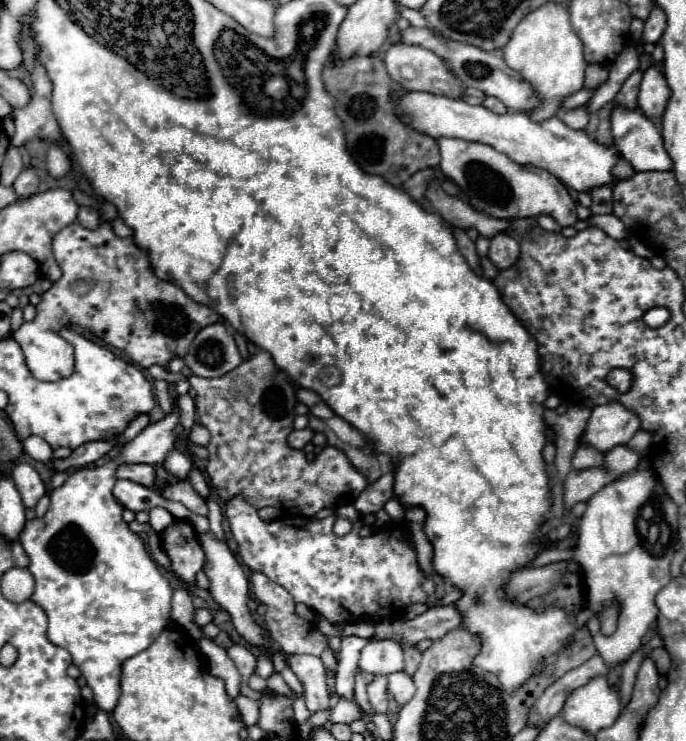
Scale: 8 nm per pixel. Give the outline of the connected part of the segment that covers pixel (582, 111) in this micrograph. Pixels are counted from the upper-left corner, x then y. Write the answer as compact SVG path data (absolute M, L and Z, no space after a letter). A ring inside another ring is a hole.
M582 106L582 108L574 108L570 112L562 112L562 122L574 130L584 130L588 120L590 120L590 112L588 112L588 106Z

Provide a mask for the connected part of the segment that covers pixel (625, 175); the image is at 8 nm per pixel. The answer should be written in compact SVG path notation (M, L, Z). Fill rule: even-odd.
M620 158L618 164L616 164L614 170L612 170L612 176L614 176L616 182L618 182L618 180L628 180L630 176L634 176L634 168L630 166L630 162L626 162L624 158Z

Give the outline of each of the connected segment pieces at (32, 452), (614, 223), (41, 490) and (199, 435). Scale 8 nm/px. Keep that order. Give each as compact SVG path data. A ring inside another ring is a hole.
M30 436L24 440L24 452L28 456L32 456L34 460L40 462L48 462L52 458L52 448L48 446L46 440L42 440L40 436Z
M604 214L604 216L592 216L590 218L590 224L604 230L610 238L614 240L626 240L628 238L628 232L626 232L626 226L614 216L614 214Z
M18 464L12 470L12 480L14 480L14 484L22 496L22 504L26 508L34 508L38 504L38 500L46 494L42 478L30 464Z
M194 424L192 430L190 430L190 436L188 436L194 444L200 444L200 446L206 446L208 440L210 440L210 432L206 428L202 428L200 424Z

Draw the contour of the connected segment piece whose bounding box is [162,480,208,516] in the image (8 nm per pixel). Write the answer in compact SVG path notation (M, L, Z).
M178 480L176 484L170 484L162 496L170 498L170 500L176 500L176 502L182 502L190 512L194 514L208 514L208 508L206 508L206 500L192 488L190 482L186 480Z

